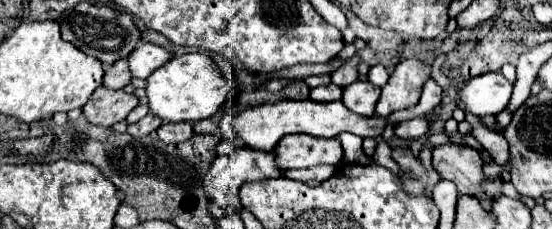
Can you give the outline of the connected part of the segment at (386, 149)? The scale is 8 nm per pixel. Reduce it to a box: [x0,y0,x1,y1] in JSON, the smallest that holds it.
[373,140,401,175]

